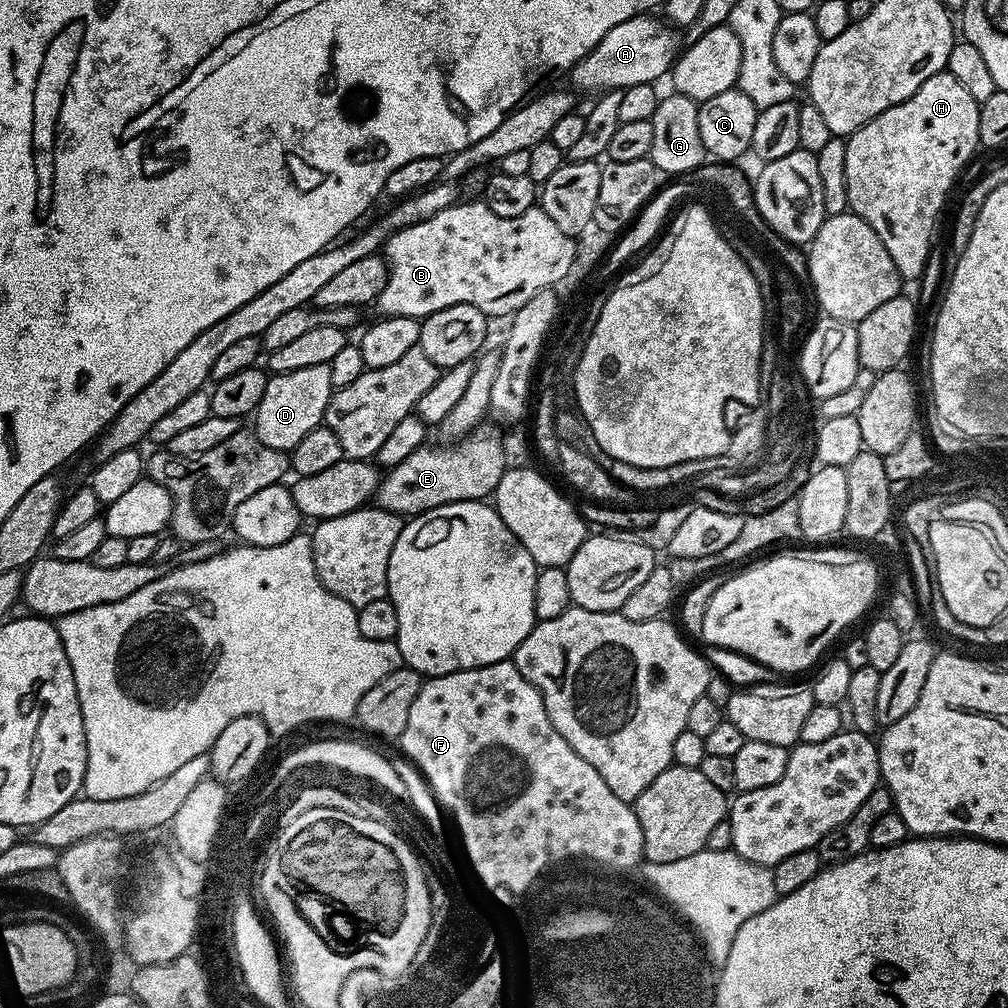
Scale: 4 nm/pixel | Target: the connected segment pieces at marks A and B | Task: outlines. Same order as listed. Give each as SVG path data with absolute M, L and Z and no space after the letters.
M641 14L634 18L626 18L626 22L618 22L614 30L586 54L577 64L572 65L570 77L571 87L580 94L603 94L609 90L623 90L639 84L656 84L667 77L676 63L682 43L675 27L669 26L663 19L652 14Z
M472 198L469 204L457 202L450 205L448 209L441 213L434 214L432 218L426 218L425 221L418 222L416 225L406 226L405 229L398 230L384 245L382 252L388 261L388 281L384 289L380 291L380 297L374 301L375 307L381 308L384 316L415 316L423 318L434 314L438 310L446 310L446 306L458 306L459 304L473 304L478 310L482 310L484 315L489 318L495 316L511 317L520 307L525 306L532 298L543 288L551 288L566 277L567 272L574 264L576 256L577 241L573 237L567 236L562 230L558 230L556 223L551 220L550 214L546 214L544 209L537 206L526 210L518 218L498 218L490 206L486 206L479 199Z

